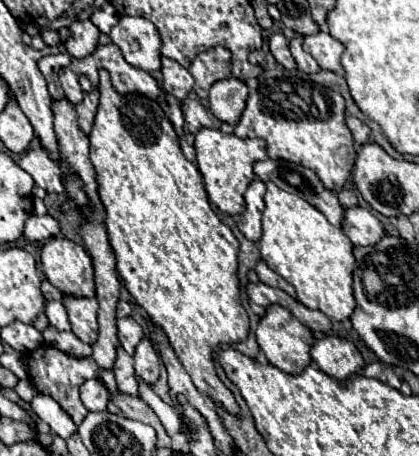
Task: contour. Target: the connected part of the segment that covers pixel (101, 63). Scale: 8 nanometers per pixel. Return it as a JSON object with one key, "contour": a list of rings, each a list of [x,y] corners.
{"contour":[[[113,43],[105,47],[97,47],[95,53],[83,59],[73,59],[71,69],[77,75],[87,75],[95,89],[99,85],[99,69],[105,69],[111,75],[113,89],[119,95],[143,95],[143,97],[157,101],[159,105],[165,105],[161,85],[149,73],[131,67],[123,59],[119,47],[115,47]]]}

